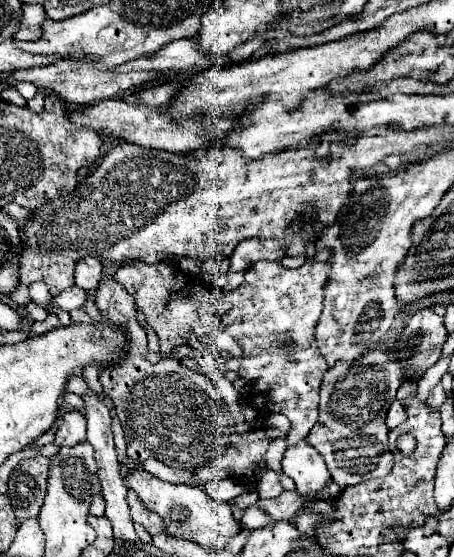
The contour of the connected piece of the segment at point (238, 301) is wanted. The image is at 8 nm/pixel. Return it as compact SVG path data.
M315 258L305 260L305 264L297 270L285 268L281 262L267 262L261 260L253 268L245 272L245 282L241 288L233 292L225 292L221 288L205 286L197 276L185 274L173 264L147 264L141 260L127 262L115 272L115 280L133 296L135 308L145 314L147 324L157 332L159 336L160 351L168 354L175 347L187 344L189 334L201 338L207 332L231 332L231 336L241 344L243 348L243 360L241 360L241 372L251 388L251 392L257 396L257 400L263 400L259 406L265 410L265 404L271 402L273 412L281 412L289 418L291 430L287 436L287 444L297 444L303 440L309 430L318 420L319 414L319 384L323 378L323 372L327 372L327 362L321 356L313 336L315 326L319 322L319 316L323 312L323 288L329 280L329 262L319 262Z

